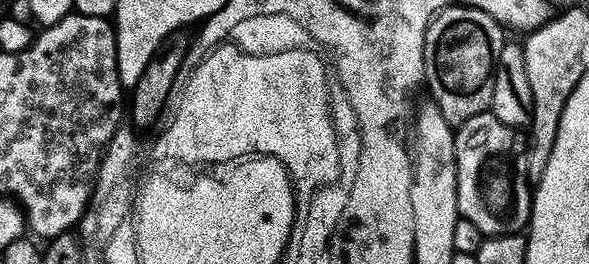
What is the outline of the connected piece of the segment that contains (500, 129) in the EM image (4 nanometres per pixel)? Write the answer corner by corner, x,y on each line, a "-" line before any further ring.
490,110
477,114
473,118
469,118
465,123
458,125
457,135
455,137
455,165
457,166
457,202
459,203
460,217
469,222
473,222
473,226
477,226
477,230
483,232
484,237
490,238
492,236
508,235
509,229
515,230
519,224
519,220
523,222
531,219
531,202
533,199
532,189
527,189
527,176
523,172
519,172
519,160
511,152
519,152
523,148
523,144
519,141
520,133
516,129
511,128
505,122
501,122

